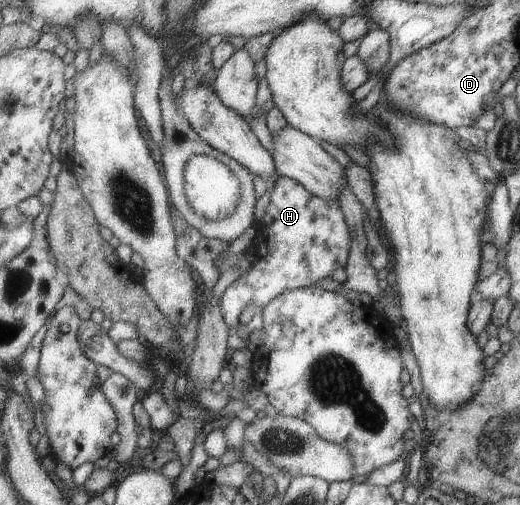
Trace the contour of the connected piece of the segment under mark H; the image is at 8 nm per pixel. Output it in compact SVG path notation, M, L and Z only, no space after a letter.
M279 176L270 194L263 221L260 222L260 243L254 245L256 262L252 268L242 272L232 281L219 297L222 317L225 324L231 328L238 324L238 315L247 305L257 306L261 310L263 305L275 295L283 291L305 288L316 285L321 279L328 278L334 269L344 267L349 252L349 233L344 223L343 211L336 200L323 200L313 196L300 183L286 176Z

